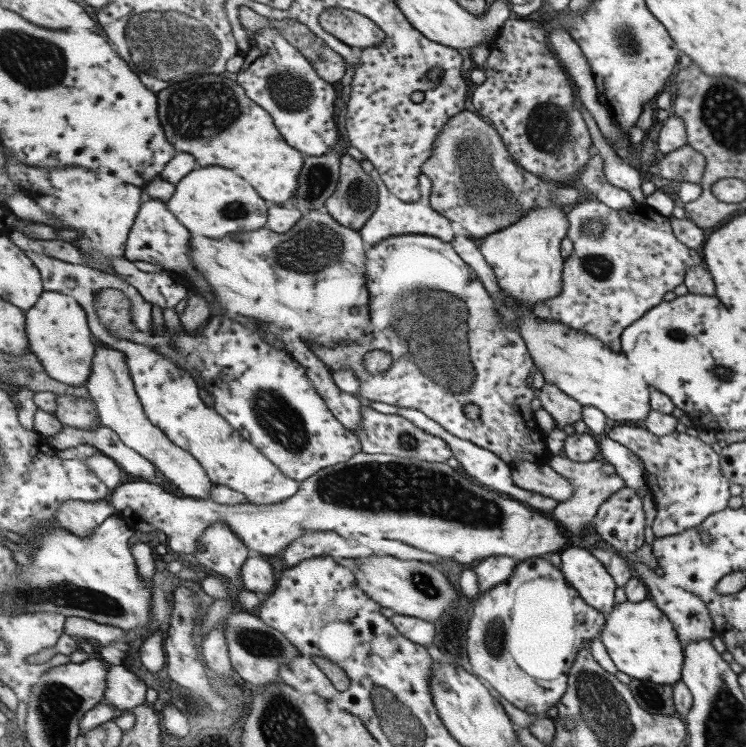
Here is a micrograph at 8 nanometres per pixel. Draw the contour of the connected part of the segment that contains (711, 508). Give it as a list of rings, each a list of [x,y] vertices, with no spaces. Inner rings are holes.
[[[624,424],[608,428],[604,435],[631,450],[643,463],[648,492],[652,496],[655,511],[657,511],[650,526],[654,537],[669,537],[681,533],[683,530],[693,529],[695,526],[701,525],[701,522],[704,522],[705,518],[711,514],[720,512],[727,507],[730,497],[727,488],[730,482],[721,474],[718,454],[711,449],[709,444],[686,433],[673,431],[663,436],[657,436],[649,432],[647,428]]]

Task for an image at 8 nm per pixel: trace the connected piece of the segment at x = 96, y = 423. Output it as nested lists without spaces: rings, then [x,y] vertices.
[[[57,394],[56,418],[63,424],[88,431],[102,427],[93,401],[75,394]]]

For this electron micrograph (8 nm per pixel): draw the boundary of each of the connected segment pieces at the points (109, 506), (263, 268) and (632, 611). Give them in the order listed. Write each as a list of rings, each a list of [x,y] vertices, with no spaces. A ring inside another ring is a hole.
[[[104,498],[101,502],[65,502],[59,513],[59,526],[87,538],[114,515],[118,514],[112,502]]]
[[[326,207],[306,212],[291,230],[284,233],[265,226],[253,232],[231,233],[222,239],[193,236],[190,258],[212,286],[212,294],[221,311],[293,329],[309,342],[309,346],[334,347],[339,343],[356,343],[373,332],[370,308],[374,297],[368,289],[367,244],[360,231],[337,222]]]
[[[649,598],[641,602],[626,600],[613,606],[612,612],[605,615],[598,639],[617,670],[631,679],[645,679],[655,684],[669,685],[680,680],[684,657],[682,646],[669,619]]]

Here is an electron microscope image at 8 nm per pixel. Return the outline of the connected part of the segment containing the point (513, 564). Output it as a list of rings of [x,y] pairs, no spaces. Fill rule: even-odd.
[[[499,555],[478,561],[473,570],[479,577],[480,589],[484,593],[503,582],[509,582],[509,578],[515,576],[518,565],[517,559]]]

